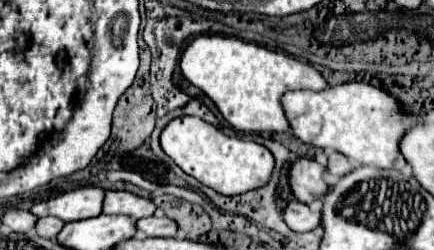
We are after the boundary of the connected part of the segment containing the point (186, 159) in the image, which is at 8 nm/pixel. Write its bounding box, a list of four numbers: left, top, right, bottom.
[160,115,274,195]

